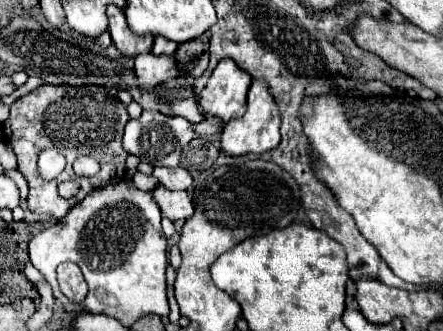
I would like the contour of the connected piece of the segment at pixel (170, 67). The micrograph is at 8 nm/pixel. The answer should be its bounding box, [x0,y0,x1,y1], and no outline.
[136,53,178,89]

